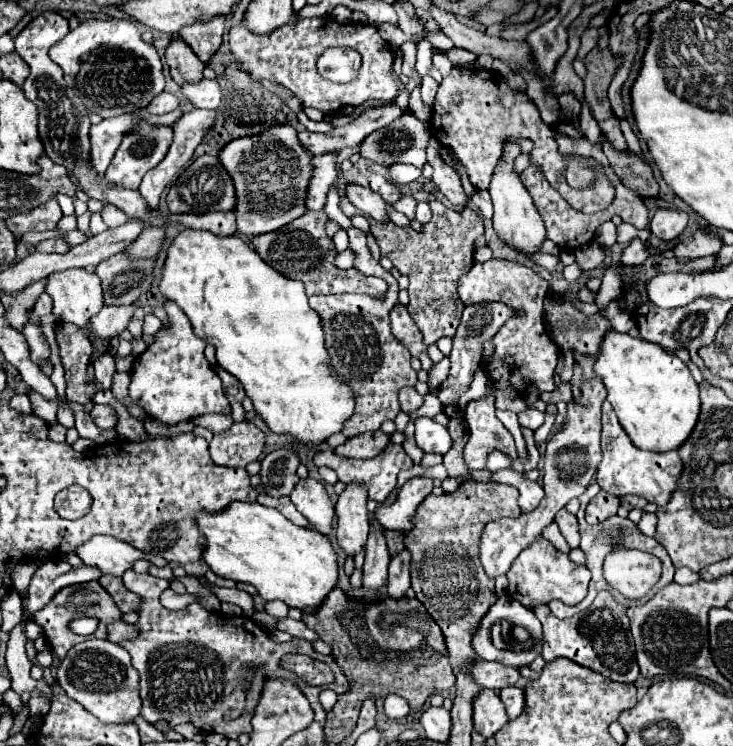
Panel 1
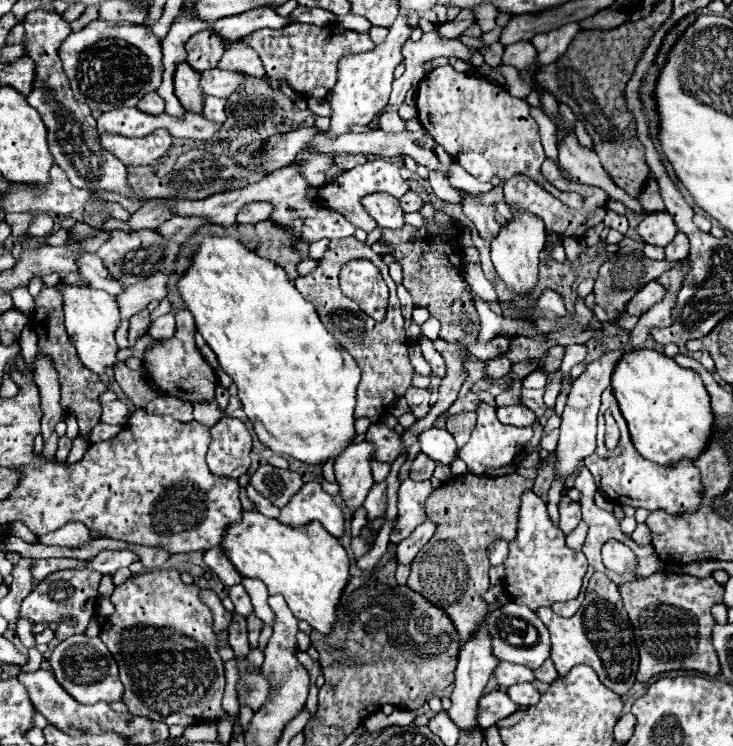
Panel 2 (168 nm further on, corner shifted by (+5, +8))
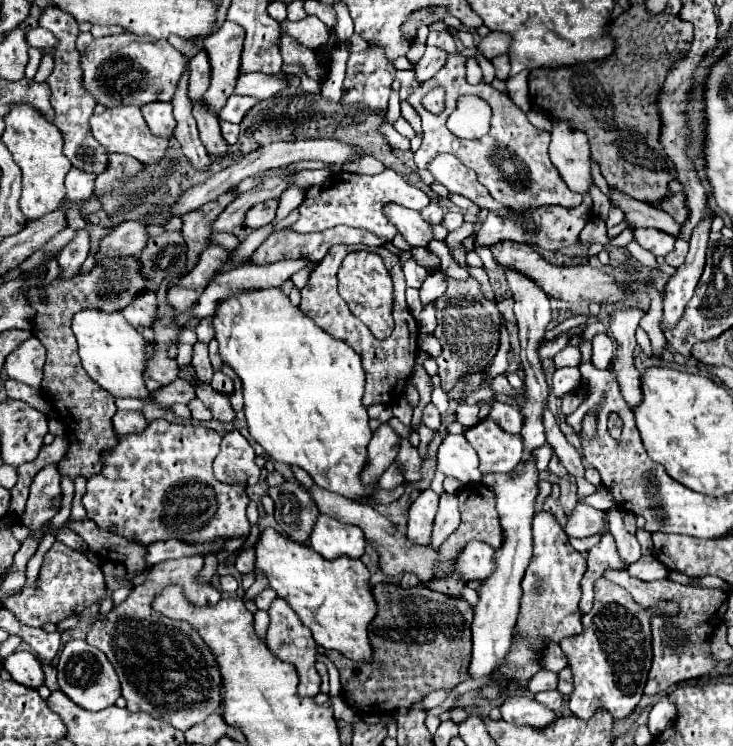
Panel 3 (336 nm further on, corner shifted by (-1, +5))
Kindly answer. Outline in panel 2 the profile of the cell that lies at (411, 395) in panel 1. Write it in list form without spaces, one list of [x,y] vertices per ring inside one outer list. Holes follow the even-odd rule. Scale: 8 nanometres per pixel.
[[[410,387],[404,397],[406,397],[406,401],[408,401],[410,409],[412,409],[412,415],[416,419],[422,419],[422,417],[428,415],[428,411],[430,411],[430,391],[428,389]]]

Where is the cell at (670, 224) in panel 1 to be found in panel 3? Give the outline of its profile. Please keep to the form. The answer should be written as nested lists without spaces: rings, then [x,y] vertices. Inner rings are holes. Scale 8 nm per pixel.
[[[636,228],[634,238],[642,248],[652,252],[654,256],[666,256],[668,252],[674,250],[674,242],[676,242],[672,234],[664,234],[658,228]]]

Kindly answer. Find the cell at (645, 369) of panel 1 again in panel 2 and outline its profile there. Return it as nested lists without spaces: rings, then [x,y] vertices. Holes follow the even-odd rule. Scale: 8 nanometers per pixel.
[[[640,349],[624,355],[612,375],[614,395],[628,423],[638,453],[658,465],[676,465],[682,459],[696,461],[712,437],[710,395],[692,369],[678,367],[664,353]]]

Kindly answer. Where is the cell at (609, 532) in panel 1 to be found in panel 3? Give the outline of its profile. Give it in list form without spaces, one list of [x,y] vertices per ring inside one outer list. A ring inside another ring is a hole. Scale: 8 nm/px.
[[[606,532],[602,540],[588,552],[588,570],[581,580],[580,612],[582,614],[588,614],[592,609],[595,581],[602,577],[606,570],[624,570],[624,568],[626,564],[616,550],[614,536]]]

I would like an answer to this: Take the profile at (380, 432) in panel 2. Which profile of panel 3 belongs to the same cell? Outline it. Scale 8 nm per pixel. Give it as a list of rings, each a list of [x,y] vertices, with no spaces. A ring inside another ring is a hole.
[[[400,440],[400,450],[396,456],[396,466],[402,472],[406,482],[418,482],[420,480],[420,466],[422,466],[422,458],[418,454],[418,450],[406,440]]]

